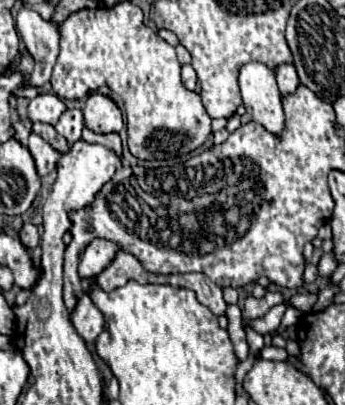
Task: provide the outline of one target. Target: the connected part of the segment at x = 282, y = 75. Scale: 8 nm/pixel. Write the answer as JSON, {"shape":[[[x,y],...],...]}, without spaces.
{"shape":[[[278,65],[274,71],[276,71],[276,79],[278,79],[280,93],[282,93],[282,95],[294,93],[294,91],[296,91],[296,87],[300,85],[294,65]]]}

